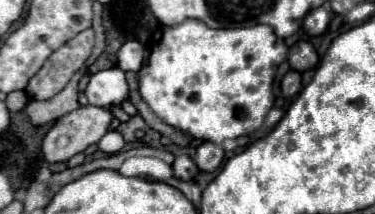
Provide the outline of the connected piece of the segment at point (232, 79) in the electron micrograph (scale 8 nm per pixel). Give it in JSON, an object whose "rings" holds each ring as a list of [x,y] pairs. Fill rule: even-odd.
{"rings":[[[189,18],[177,26],[159,26],[153,32],[149,62],[137,72],[139,92],[151,112],[165,124],[191,134],[197,140],[221,144],[227,138],[239,138],[257,130],[273,106],[273,78],[277,66],[287,56],[287,44],[275,36],[271,26],[251,28],[209,28],[203,20]]]}

